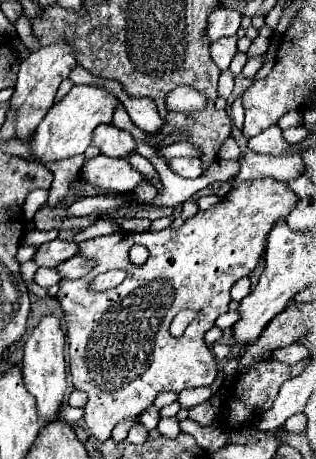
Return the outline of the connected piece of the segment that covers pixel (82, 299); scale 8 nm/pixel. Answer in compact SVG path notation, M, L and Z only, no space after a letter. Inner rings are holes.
M262 178L254 184L238 184L238 188L232 188L220 204L212 206L206 212L198 212L190 220L186 220L178 230L164 228L160 232L116 232L110 236L98 236L92 240L84 240L78 244L78 254L94 260L94 268L80 280L60 280L60 290L56 294L66 320L66 336L70 344L70 374L76 390L82 390L88 394L88 404L84 408L84 420L90 430L90 434L104 442L110 438L112 428L128 418L140 416L160 392L182 392L184 388L196 388L196 386L210 386L216 378L218 364L214 362L206 342L204 332L210 330L216 322L216 318L224 312L228 312L230 302L230 288L236 280L248 276L266 246L268 232L272 226L290 214L290 210L296 206L298 196L278 180ZM134 244L144 244L150 250L150 258L146 264L136 266L128 260L128 250ZM110 268L124 268L128 276L122 284L118 284L112 290L106 292L92 292L88 290L88 282L110 270ZM186 308L202 308L202 314L198 314L186 328L186 332L180 338L172 338L168 332L168 326L172 318Z

